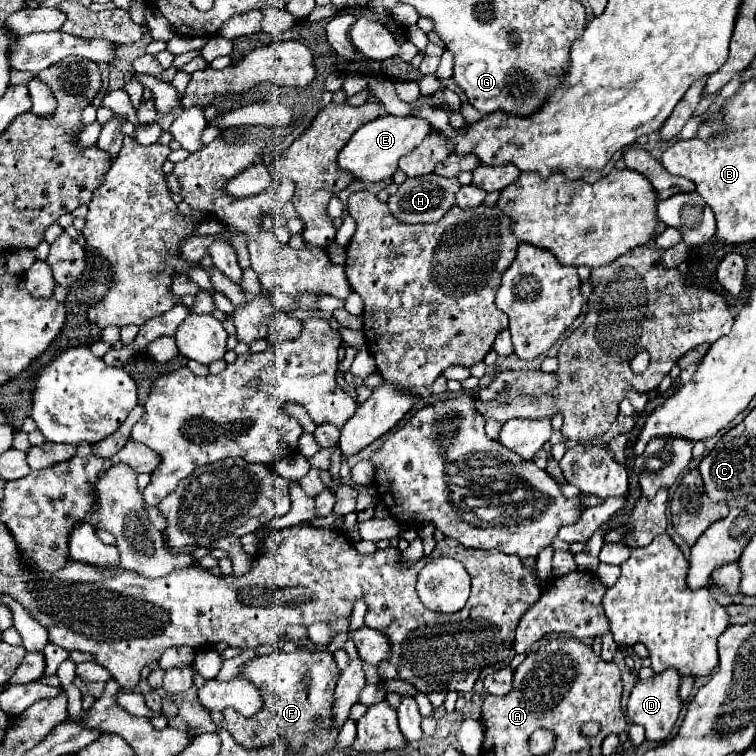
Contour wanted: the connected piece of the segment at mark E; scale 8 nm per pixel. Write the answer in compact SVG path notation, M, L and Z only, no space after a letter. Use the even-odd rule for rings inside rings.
M377 117L353 133L349 143L337 155L337 165L339 169L349 171L357 181L363 183L379 183L391 179L391 175L397 171L399 157L413 151L429 135L429 131L431 123L421 117Z

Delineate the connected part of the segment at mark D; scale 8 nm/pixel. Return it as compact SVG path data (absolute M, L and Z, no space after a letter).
M667 669L659 675L653 675L649 681L637 681L633 691L631 691L631 697L629 697L629 703L627 703L627 719L631 723L637 723L645 729L645 739L647 741L653 741L653 743L659 743L659 741L665 741L669 737L669 733L673 731L673 725L675 721L679 719L679 713L681 713L681 701L679 701L679 673L675 669Z

